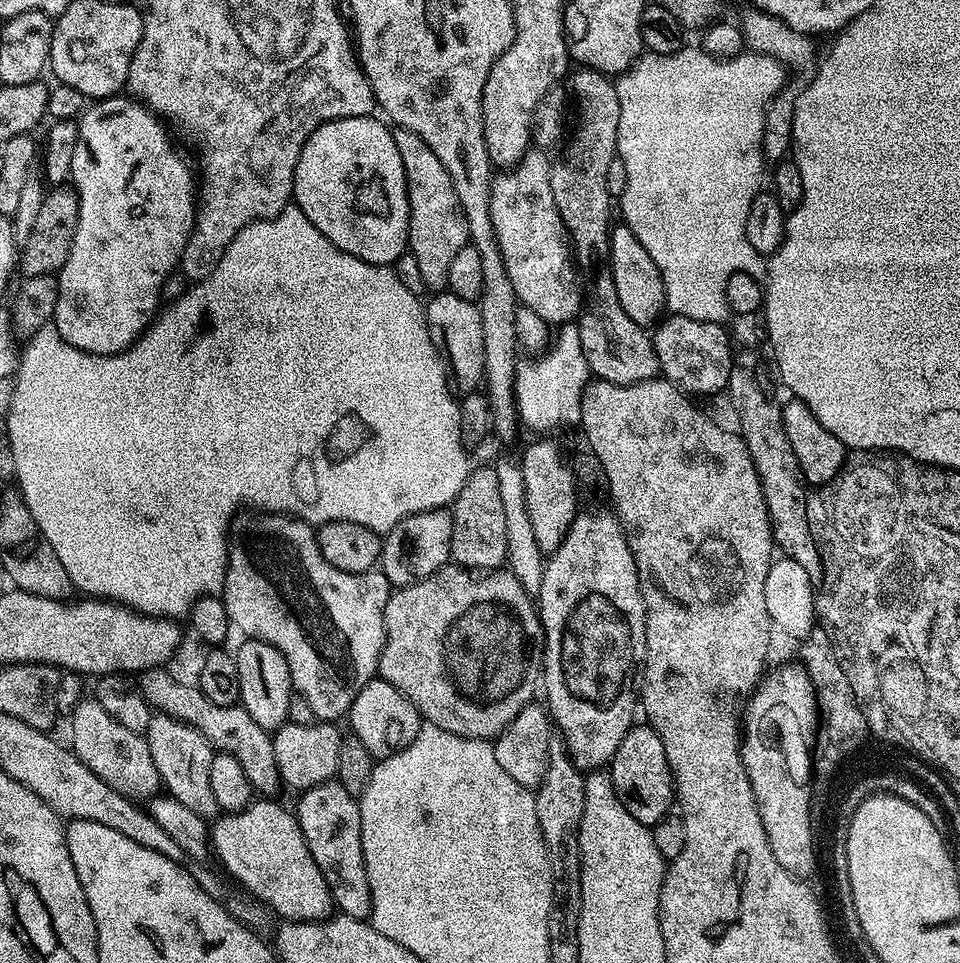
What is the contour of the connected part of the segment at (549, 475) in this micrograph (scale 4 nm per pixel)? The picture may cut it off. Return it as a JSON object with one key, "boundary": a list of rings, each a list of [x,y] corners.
{"boundary":[[[550,440],[532,443],[520,457],[523,470],[523,488],[526,490],[527,513],[530,514],[535,541],[546,554],[555,552],[565,538],[577,512],[578,481],[571,465],[564,460],[559,448]]]}

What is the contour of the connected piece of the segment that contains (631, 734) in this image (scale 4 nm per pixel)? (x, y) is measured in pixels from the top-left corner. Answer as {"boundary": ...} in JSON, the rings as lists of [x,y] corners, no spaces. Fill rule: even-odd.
{"boundary":[[[640,723],[629,730],[626,738],[622,738],[622,746],[618,746],[610,761],[610,775],[626,810],[630,810],[638,822],[655,826],[673,811],[674,777],[662,738],[647,723]]]}

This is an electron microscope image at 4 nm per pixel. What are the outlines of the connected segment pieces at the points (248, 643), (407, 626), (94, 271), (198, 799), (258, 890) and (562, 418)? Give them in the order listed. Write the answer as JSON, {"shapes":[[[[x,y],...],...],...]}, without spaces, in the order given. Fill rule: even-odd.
{"shapes":[[[[248,638],[244,642],[245,644],[234,652],[240,682],[240,704],[248,711],[250,718],[258,722],[258,726],[272,734],[283,724],[289,723],[288,711],[294,689],[288,659],[275,645],[268,644],[265,640]]],[[[445,566],[440,568],[433,574],[433,576],[428,576],[424,580],[418,581],[417,584],[411,584],[410,586],[406,586],[405,588],[398,588],[395,589],[389,595],[388,601],[386,602],[386,610],[384,611],[384,649],[382,650],[382,654],[380,655],[380,667],[378,669],[378,676],[379,679],[386,680],[393,684],[404,696],[408,697],[409,700],[412,701],[413,704],[416,705],[418,711],[420,711],[421,717],[427,723],[433,724],[434,726],[438,726],[442,730],[450,730],[452,734],[458,734],[459,736],[465,736],[466,738],[474,738],[475,740],[486,740],[491,741],[493,738],[500,735],[501,732],[507,728],[508,724],[511,722],[512,719],[515,718],[521,710],[527,704],[533,703],[534,697],[532,696],[536,692],[538,692],[538,685],[541,683],[542,680],[542,663],[540,664],[540,660],[536,657],[536,636],[538,640],[538,633],[541,631],[542,625],[538,619],[538,608],[537,605],[534,603],[533,597],[532,600],[530,597],[529,589],[525,588],[523,584],[520,583],[520,579],[513,574],[510,570],[488,570],[485,571],[483,574],[477,574],[475,571],[469,570],[467,568],[461,568],[459,566]]],[[[117,94],[109,96],[106,100],[85,107],[78,123],[80,126],[78,130],[78,146],[74,146],[72,175],[70,177],[71,183],[76,189],[76,196],[80,199],[78,230],[74,234],[70,254],[58,273],[58,306],[56,307],[54,323],[58,334],[62,334],[62,338],[66,338],[66,342],[70,342],[78,350],[98,354],[99,356],[110,356],[114,352],[129,348],[145,332],[148,325],[152,323],[157,315],[162,304],[162,293],[166,278],[171,272],[177,271],[180,257],[184,255],[184,247],[192,233],[192,227],[196,225],[198,188],[194,183],[193,169],[192,172],[188,169],[183,154],[172,145],[172,140],[168,137],[169,129],[166,127],[165,121],[161,120],[156,113],[150,111],[143,102],[133,98],[131,95]]],[[[165,714],[153,715],[146,737],[154,765],[160,775],[160,783],[171,795],[190,806],[194,814],[205,818],[217,815],[218,809],[214,798],[214,789],[210,780],[210,762],[214,755],[211,742],[200,733],[195,724],[188,724]]],[[[256,798],[241,812],[227,812],[217,815],[210,828],[210,848],[224,868],[237,880],[241,889],[247,890],[257,900],[268,904],[287,920],[323,920],[333,911],[332,895],[328,889],[322,870],[318,870],[318,862],[314,862],[314,854],[310,854],[310,846],[306,846],[306,838],[302,834],[300,824],[296,821],[295,811],[283,808],[272,798]]],[[[567,324],[557,332],[546,351],[539,356],[530,356],[528,360],[522,358],[517,361],[517,415],[519,421],[532,430],[577,425],[581,418],[581,399],[592,378],[583,353],[579,327]]]]}

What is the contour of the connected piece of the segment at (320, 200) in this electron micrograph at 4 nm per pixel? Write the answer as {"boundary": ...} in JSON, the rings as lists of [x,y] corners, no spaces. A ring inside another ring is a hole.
{"boundary":[[[375,115],[351,116],[350,118],[342,118],[340,120],[328,120],[325,124],[320,124],[316,127],[310,134],[308,141],[302,146],[302,154],[298,158],[298,166],[294,170],[292,200],[294,201],[295,207],[298,209],[301,217],[303,217],[307,223],[318,226],[318,230],[322,230],[322,234],[326,234],[326,238],[330,238],[330,242],[334,242],[334,246],[338,250],[342,250],[346,254],[354,254],[354,258],[362,258],[362,262],[387,264],[392,266],[395,265],[396,261],[399,260],[401,256],[409,251],[408,187],[404,181],[402,158],[398,158],[398,146],[394,146],[392,128],[389,127],[383,119],[380,119],[381,121],[376,119],[377,117]]]}

